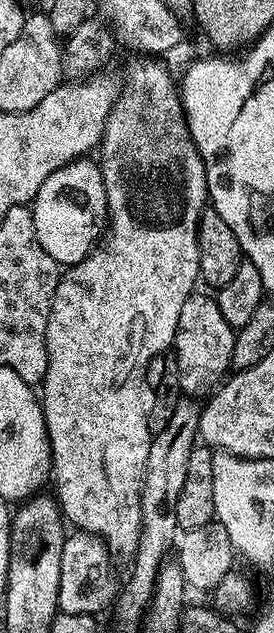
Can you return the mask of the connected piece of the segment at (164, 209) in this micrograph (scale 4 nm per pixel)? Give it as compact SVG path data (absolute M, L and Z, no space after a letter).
M139 59L135 66L128 71L123 81L123 90L119 92L117 103L105 123L105 135L101 146L103 161L103 182L107 196L107 214L109 224L105 229L105 236L99 244L87 254L81 263L70 266L60 276L55 294L51 300L49 323L45 327L45 347L47 348L47 370L41 382L41 400L43 414L47 424L47 438L51 444L51 471L55 481L54 496L59 502L63 516L68 522L75 524L76 530L91 533L100 537L107 545L112 555L119 553L134 554L139 546L141 535L141 491L145 479L145 463L149 463L149 447L151 446L152 431L149 427L149 415L155 405L156 390L147 382L147 368L151 360L158 353L170 350L175 344L175 335L179 331L181 307L185 307L187 300L196 292L199 275L199 220L203 218L204 209L208 208L207 176L205 163L197 151L187 130L187 118L183 116L183 98L179 95L177 81L171 78L171 73L162 65L159 59Z

